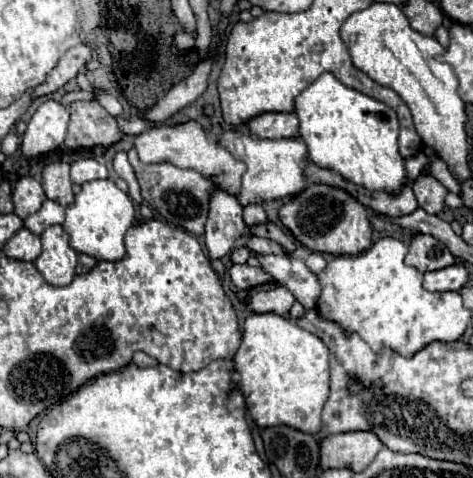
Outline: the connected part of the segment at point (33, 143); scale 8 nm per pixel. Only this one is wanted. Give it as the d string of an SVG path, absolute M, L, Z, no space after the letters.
M46 100L38 106L34 116L28 122L22 140L22 156L34 158L46 152L52 152L62 146L66 128L70 122L70 108L56 102Z

